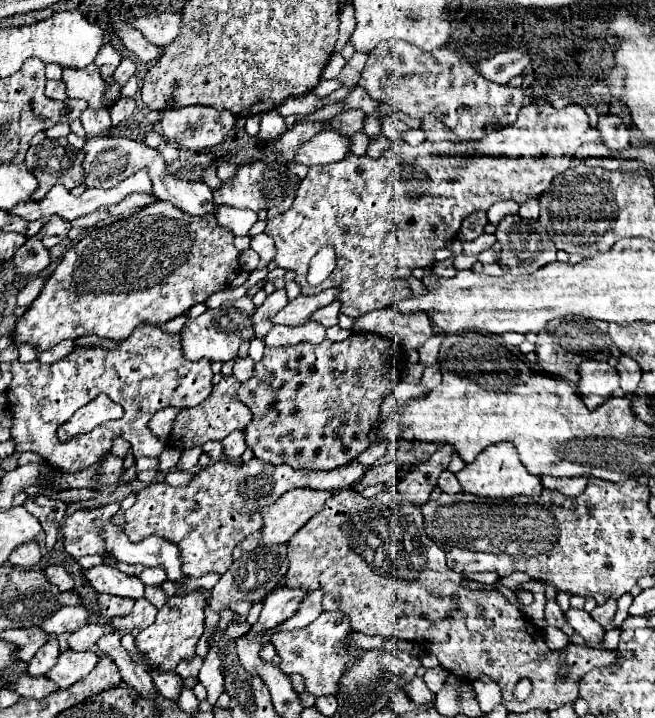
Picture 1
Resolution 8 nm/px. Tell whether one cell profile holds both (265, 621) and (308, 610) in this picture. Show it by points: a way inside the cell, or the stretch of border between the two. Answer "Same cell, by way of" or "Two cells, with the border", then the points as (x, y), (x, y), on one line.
Two cells, with the border (277, 628), (282, 622), (294, 616), (294, 612), (298, 610), (300, 602), (307, 595)

